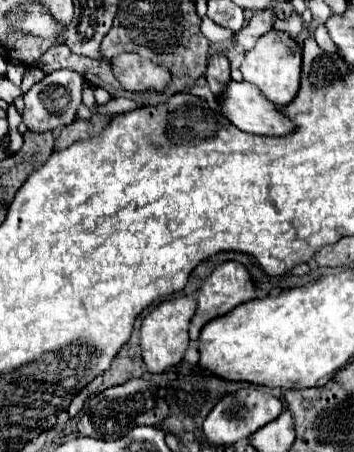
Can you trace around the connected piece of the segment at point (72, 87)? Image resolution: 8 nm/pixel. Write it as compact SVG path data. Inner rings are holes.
M56 70L48 74L44 80L36 82L26 94L24 94L24 112L22 120L28 126L28 130L44 132L44 130L60 130L66 124L70 124L76 118L76 110L82 102L82 84L84 78L72 70Z

